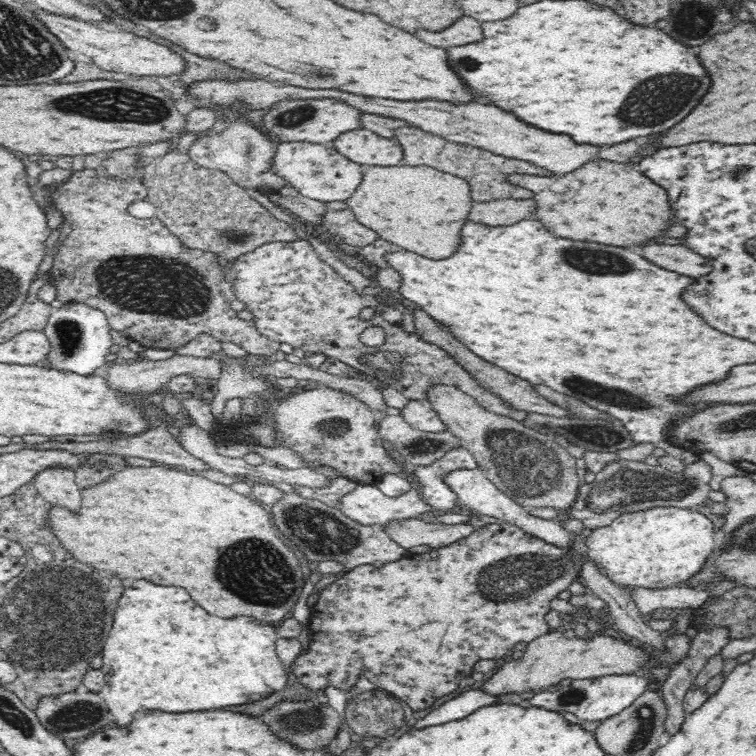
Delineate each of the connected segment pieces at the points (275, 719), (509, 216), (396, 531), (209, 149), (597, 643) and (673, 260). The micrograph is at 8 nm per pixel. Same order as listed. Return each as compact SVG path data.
M282 700L278 704L274 704L272 708L268 708L266 712L262 712L260 720L268 726L268 730L278 738L278 740L284 740L292 746L298 746L300 750L326 750L328 744L334 743L338 739L339 734L344 732L351 733L351 726L340 716L340 713L329 703L321 704L317 700Z
M490 200L490 202L474 202L468 220L486 226L504 226L514 224L516 220L524 220L532 214L532 200Z
M418 518L394 523L386 531L392 540L404 549L425 544L433 549L439 549L470 536L475 529L470 523L450 525L434 521L426 522L423 518Z
M238 120L228 125L227 131L212 135L210 138L198 139L188 148L187 155L198 164L217 168L228 173L239 185L256 188L264 192L276 186L284 186L285 182L280 176L270 171L270 158L274 156L275 144L266 135L246 122Z
M553 630L529 642L523 657L504 662L490 678L476 687L492 698L524 692L541 693L558 688L559 682L566 678L579 681L599 679L608 675L632 674L637 672L640 665L649 665L648 660L648 653L614 637L595 635L591 639L570 639L558 630Z
M650 244L642 248L642 258L670 272L678 272L684 276L702 276L709 270L700 255L689 251L684 246L672 244Z

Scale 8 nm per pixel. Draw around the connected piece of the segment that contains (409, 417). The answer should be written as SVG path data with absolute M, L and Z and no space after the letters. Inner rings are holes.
M426 398L409 399L406 406L398 410L398 413L410 426L421 431L438 432L446 427Z

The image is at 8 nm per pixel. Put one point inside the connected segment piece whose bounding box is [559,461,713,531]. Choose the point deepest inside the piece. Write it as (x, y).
(631, 486)

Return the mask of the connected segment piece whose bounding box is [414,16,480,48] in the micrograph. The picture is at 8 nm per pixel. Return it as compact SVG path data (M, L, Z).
M462 16L460 20L456 20L454 24L450 24L448 28L440 30L440 32L420 28L414 32L414 36L430 46L448 48L448 46L470 44L472 40L480 40L480 24L468 16Z

